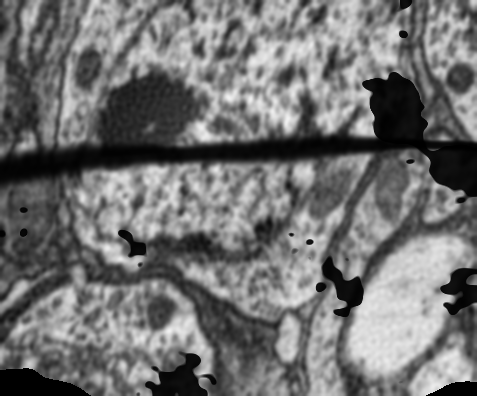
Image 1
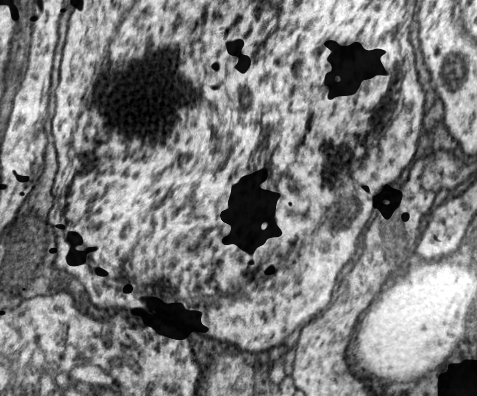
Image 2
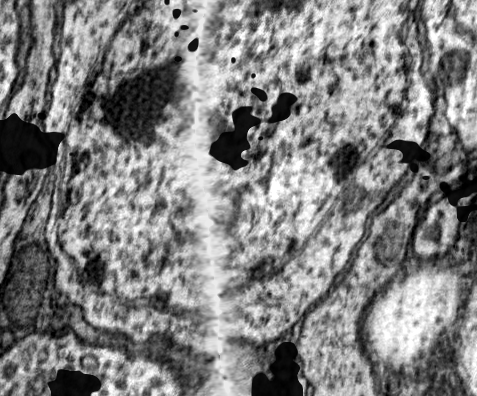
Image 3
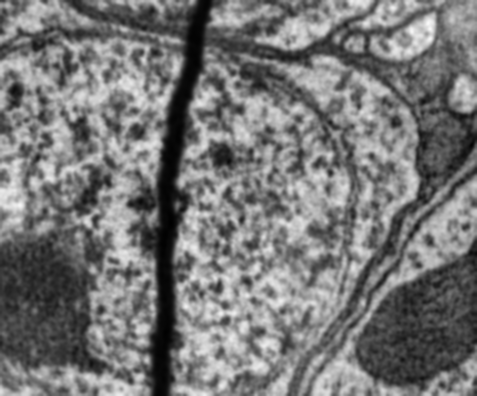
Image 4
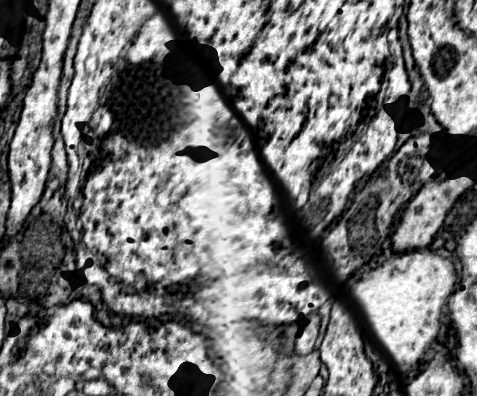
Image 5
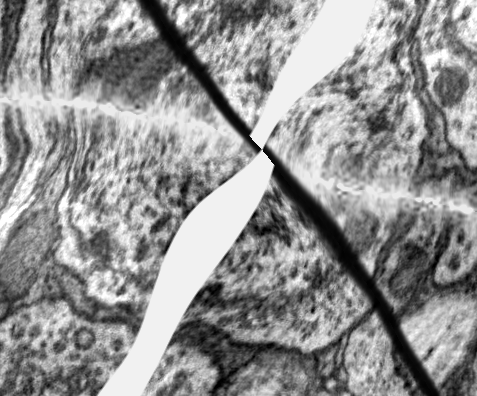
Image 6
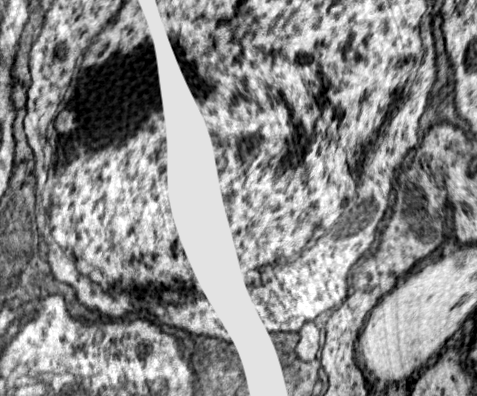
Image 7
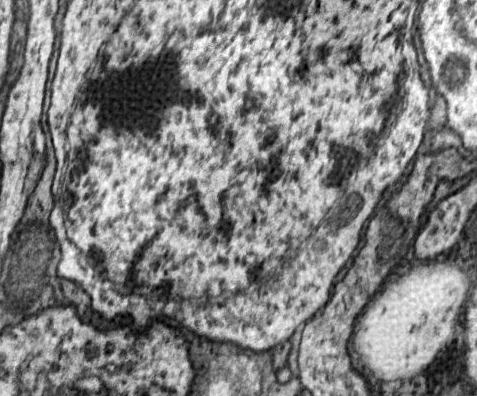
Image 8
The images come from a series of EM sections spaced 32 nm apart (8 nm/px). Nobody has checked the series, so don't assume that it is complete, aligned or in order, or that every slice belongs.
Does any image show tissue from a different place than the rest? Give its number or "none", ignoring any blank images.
4

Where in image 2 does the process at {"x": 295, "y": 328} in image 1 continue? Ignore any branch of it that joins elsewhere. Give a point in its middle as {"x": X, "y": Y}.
{"x": 277, "y": 372}

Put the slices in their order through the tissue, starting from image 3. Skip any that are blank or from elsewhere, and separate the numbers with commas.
3, 6, 8, 2, 5, 7, 1

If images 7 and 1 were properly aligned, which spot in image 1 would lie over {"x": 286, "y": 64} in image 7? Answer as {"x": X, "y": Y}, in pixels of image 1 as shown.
{"x": 271, "y": 88}

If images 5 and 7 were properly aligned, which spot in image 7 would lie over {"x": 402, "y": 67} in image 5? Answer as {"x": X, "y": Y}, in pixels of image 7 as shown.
{"x": 432, "y": 63}

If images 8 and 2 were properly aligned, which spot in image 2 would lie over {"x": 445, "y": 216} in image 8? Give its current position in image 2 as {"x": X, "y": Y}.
{"x": 445, "y": 224}

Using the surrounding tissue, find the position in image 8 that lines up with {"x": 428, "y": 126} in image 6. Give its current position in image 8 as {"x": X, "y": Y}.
{"x": 431, "y": 112}

